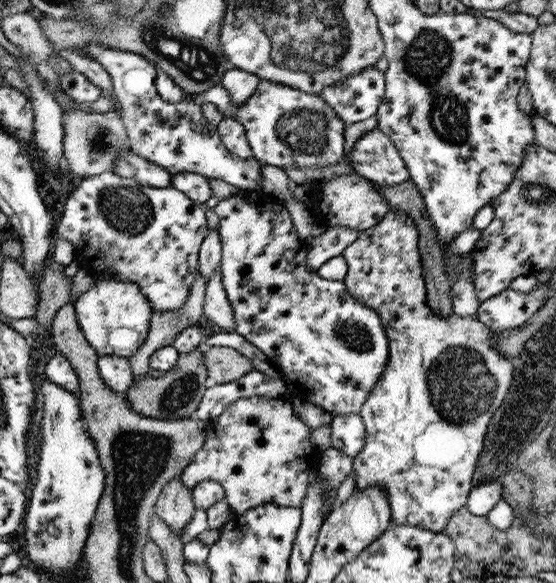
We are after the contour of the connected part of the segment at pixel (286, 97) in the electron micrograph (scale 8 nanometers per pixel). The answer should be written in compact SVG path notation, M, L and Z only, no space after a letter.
M162 71L157 72L157 90L166 102L194 102L201 106L212 103L218 107L223 118L233 118L242 124L255 159L264 165L280 169L290 167L322 168L334 166L344 158L344 133L346 124L336 112L320 98L319 94L306 93L294 87L260 81L256 90L242 106L234 106L221 84L206 90L206 93L188 98L188 94Z

